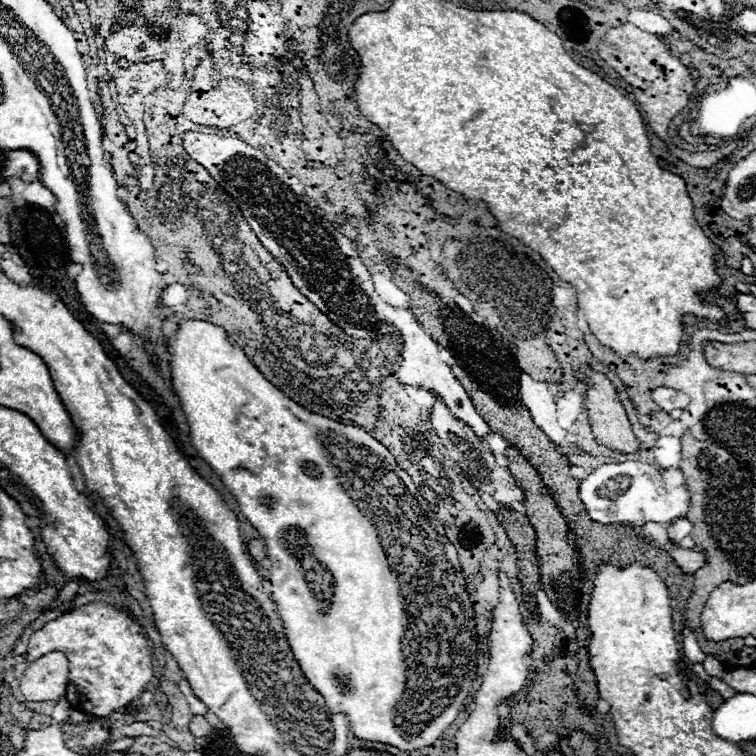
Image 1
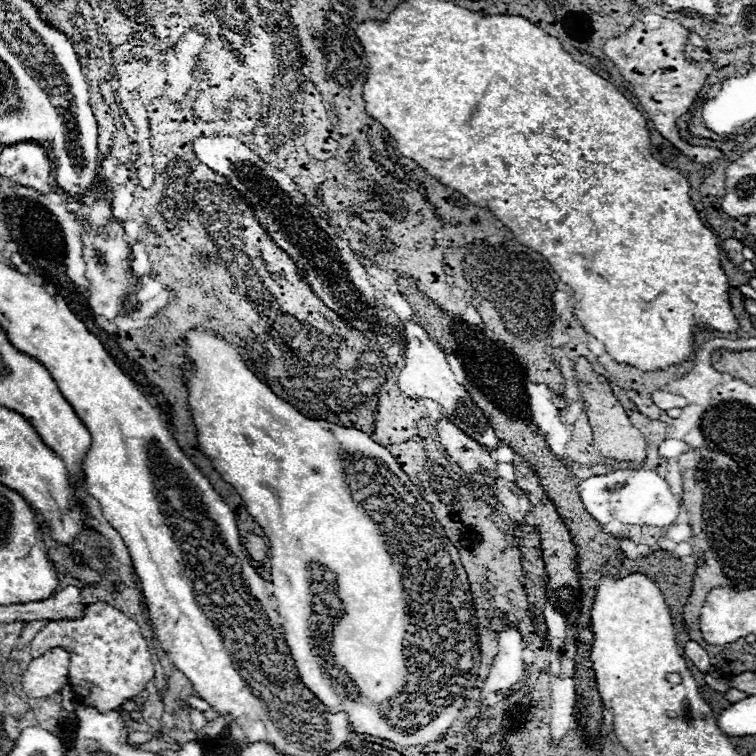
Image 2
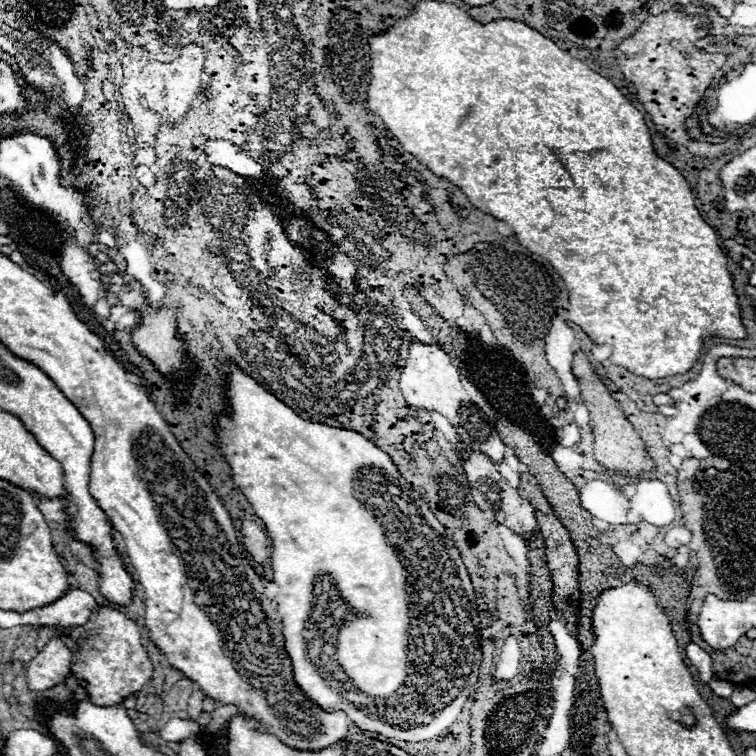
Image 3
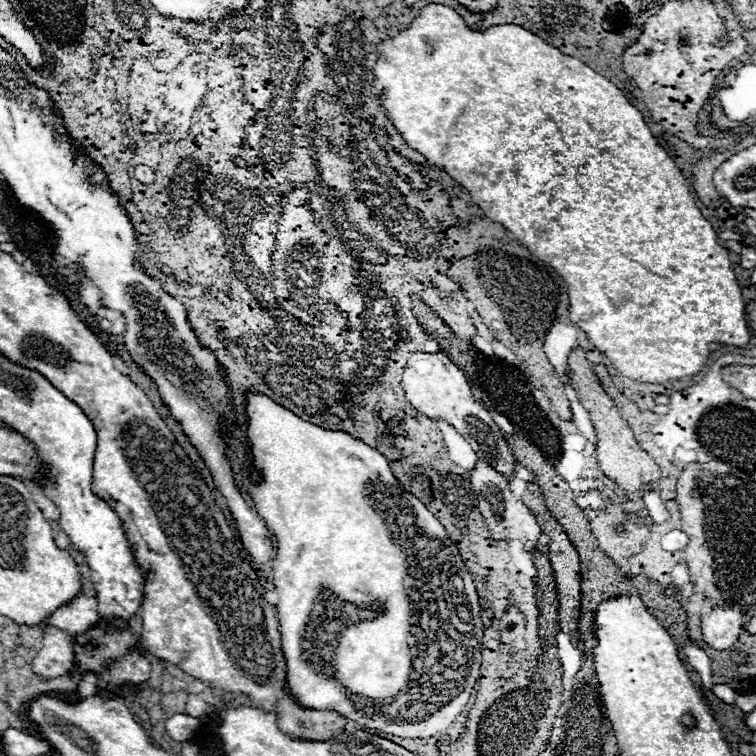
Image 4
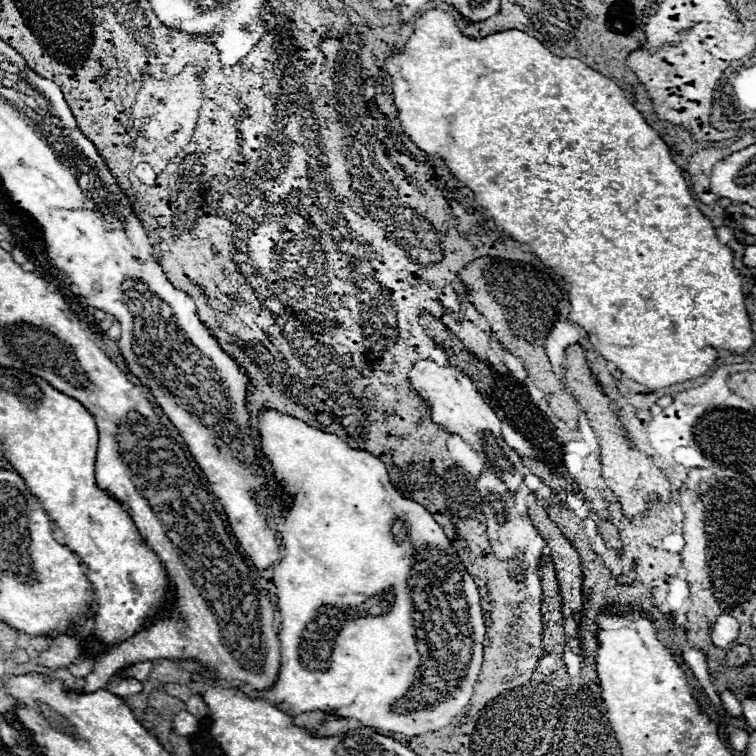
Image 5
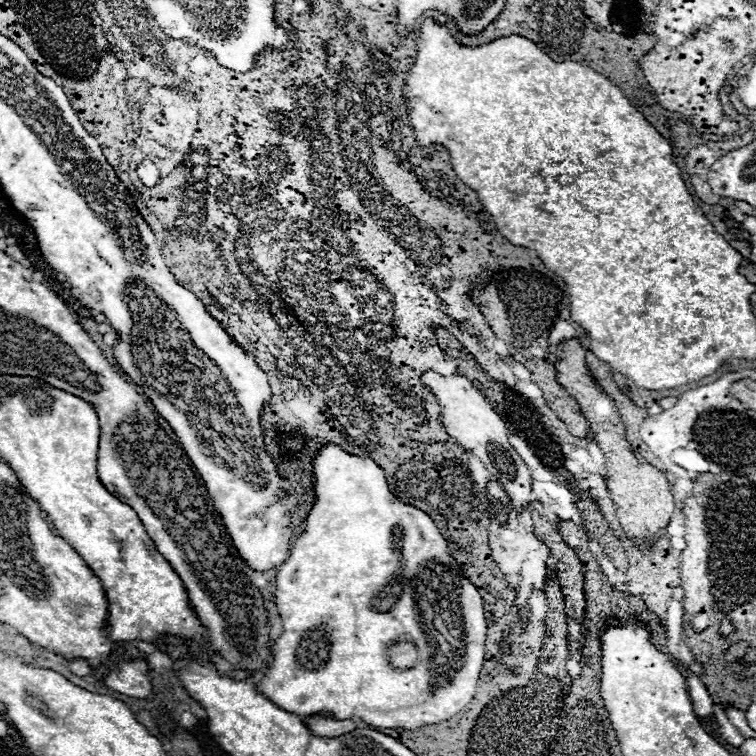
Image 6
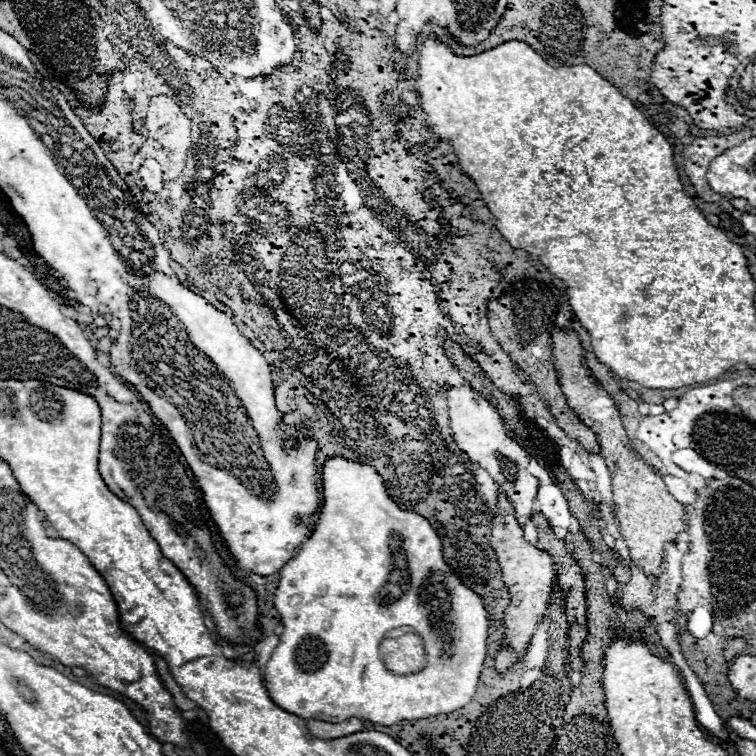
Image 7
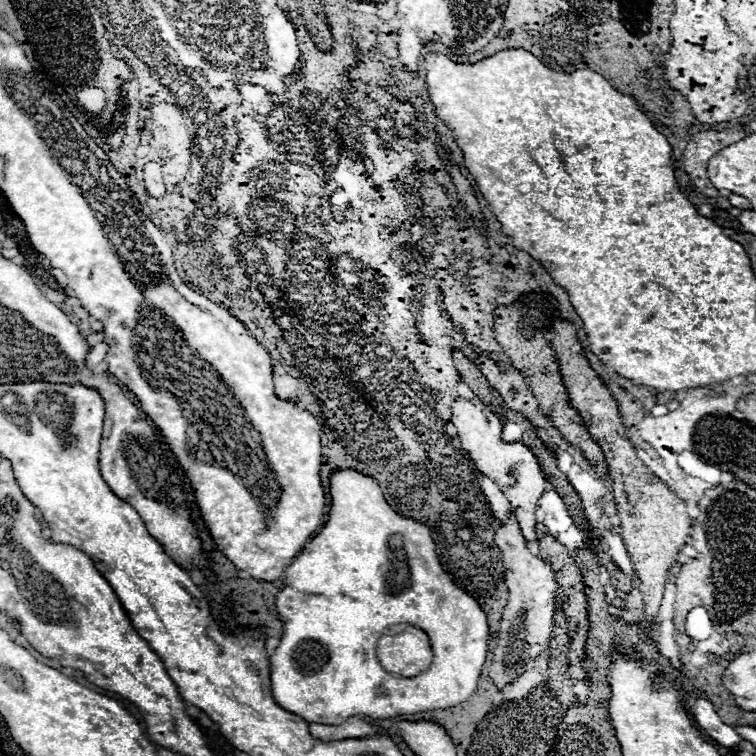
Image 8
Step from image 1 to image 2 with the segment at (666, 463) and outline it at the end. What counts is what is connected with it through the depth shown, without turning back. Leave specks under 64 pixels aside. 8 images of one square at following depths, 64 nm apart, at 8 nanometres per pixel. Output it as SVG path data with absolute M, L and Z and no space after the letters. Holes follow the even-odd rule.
M666 440L662 446L660 446L660 456L662 458L678 458L682 456L684 452L688 450L688 446L680 440Z

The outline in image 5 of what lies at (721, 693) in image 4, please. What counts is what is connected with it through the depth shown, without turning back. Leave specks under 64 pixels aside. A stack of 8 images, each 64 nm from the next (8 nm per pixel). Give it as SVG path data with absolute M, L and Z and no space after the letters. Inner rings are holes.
M722 692L722 694L720 694L720 698L722 698L722 702L724 702L726 712L728 712L732 718L742 716L742 706L740 706L740 702L738 702L730 692Z

